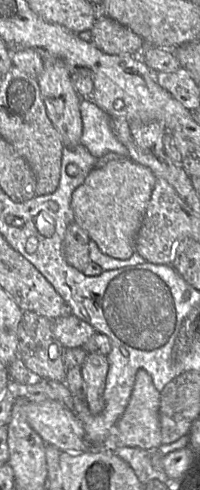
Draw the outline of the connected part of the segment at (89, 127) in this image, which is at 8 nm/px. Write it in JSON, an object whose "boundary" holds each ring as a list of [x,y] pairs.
{"boundary":[[[82,99],[80,104],[83,131],[80,145],[89,153],[100,158],[105,154],[127,157],[127,148],[111,130],[111,116],[91,99]]]}

